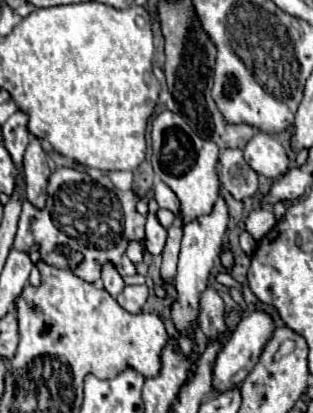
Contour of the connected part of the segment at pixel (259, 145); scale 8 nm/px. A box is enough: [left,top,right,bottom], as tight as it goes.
[244,132,288,178]

